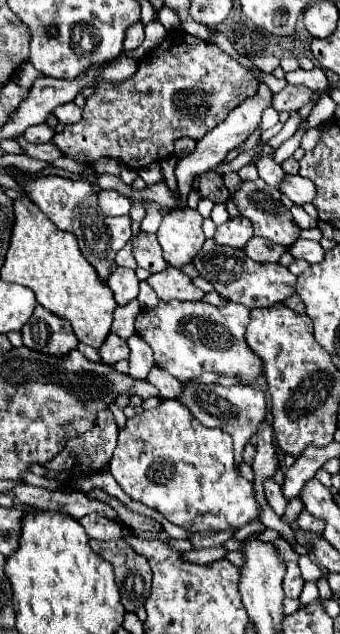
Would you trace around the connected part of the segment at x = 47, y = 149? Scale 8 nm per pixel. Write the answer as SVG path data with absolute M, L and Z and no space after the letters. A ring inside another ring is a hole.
M17 138L17 142L19 142L19 144L25 148L25 152L27 152L29 156L33 156L35 159L53 162L62 156L60 150L52 145L51 142L39 145L29 144L29 142L25 142L25 138Z

